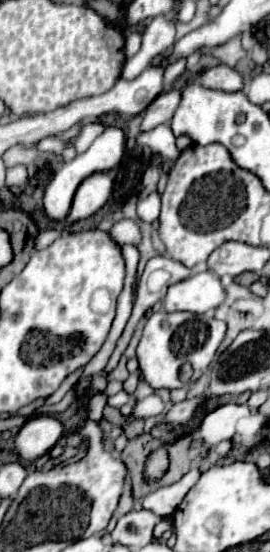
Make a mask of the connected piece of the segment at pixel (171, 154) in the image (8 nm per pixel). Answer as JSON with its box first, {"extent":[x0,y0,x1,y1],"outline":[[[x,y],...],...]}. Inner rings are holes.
{"extent":[137,125,179,161],"outline":[[[159,125],[153,131],[139,133],[137,143],[149,147],[153,153],[159,153],[163,159],[175,161],[179,157],[179,151],[175,147],[175,135],[169,125]]]}

